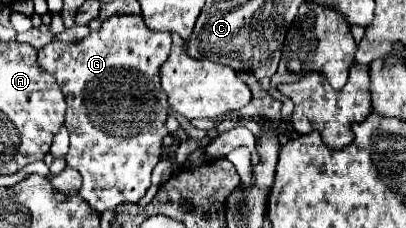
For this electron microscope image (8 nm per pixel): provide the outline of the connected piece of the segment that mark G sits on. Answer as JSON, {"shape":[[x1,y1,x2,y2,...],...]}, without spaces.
{"shape":[[113,16,109,20,103,22,101,30,97,32,91,32,87,38,83,38,81,42,61,42,61,40,53,40,49,42,47,46,43,46,39,50,39,64,43,66,45,72,53,74,57,84,61,86,63,94,65,94,65,102,67,102,67,116,65,116,65,128,69,130,69,138,71,138,71,148,69,148,69,154,67,154,67,164,73,166,81,176,83,176,83,186,79,190,79,196,89,202,97,212,105,212,105,210,113,210,115,206,123,204,123,202,139,202,147,188,151,186,151,172,153,168,157,166,157,162,161,160,161,144,163,144,163,138,169,134,169,130,165,128,165,120,167,120,167,114,169,114,169,104,167,104,167,94,165,90,161,90,161,82,159,82,159,68,161,64,167,60,171,52,171,34,169,32,155,32,155,30,149,30,143,22,141,16]]}

